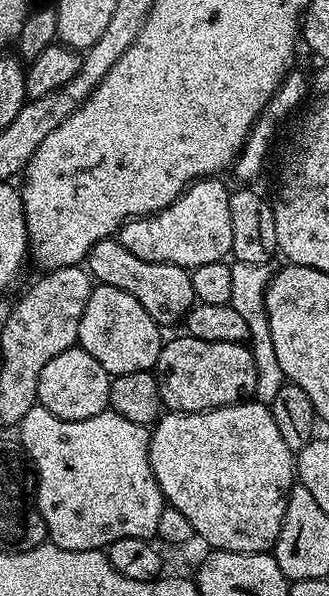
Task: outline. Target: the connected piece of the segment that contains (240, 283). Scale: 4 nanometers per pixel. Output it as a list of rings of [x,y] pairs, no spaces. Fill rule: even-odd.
[[[233,260],[230,265],[233,286],[230,289],[232,308],[237,310],[245,318],[247,331],[249,334],[248,348],[252,352],[255,365],[255,393],[257,402],[272,404],[275,394],[281,389],[284,382],[282,367],[275,356],[274,341],[270,334],[268,314],[265,311],[265,290],[268,288],[269,281],[275,272],[275,264],[250,262],[238,262]]]

